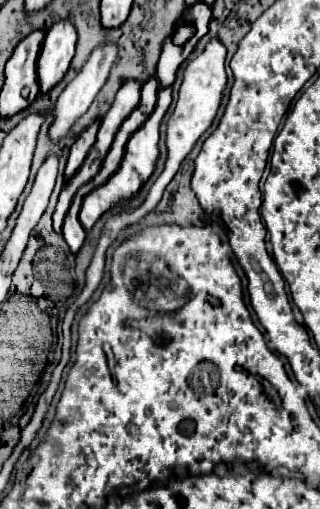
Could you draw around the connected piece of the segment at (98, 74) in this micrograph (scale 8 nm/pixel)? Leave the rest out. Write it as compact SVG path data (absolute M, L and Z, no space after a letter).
M106 43L106 45L98 47L98 49L90 55L90 59L88 59L86 65L82 67L82 71L76 75L76 79L62 91L62 95L58 97L58 101L56 101L56 105L54 105L54 121L52 121L50 129L48 129L48 139L50 139L50 143L62 141L62 139L70 133L70 129L72 129L72 125L78 121L78 117L82 117L82 115L88 111L88 107L92 105L94 97L98 95L98 91L102 89L102 85L104 85L106 79L108 79L108 73L110 73L110 67L112 67L114 59L116 59L116 45Z

